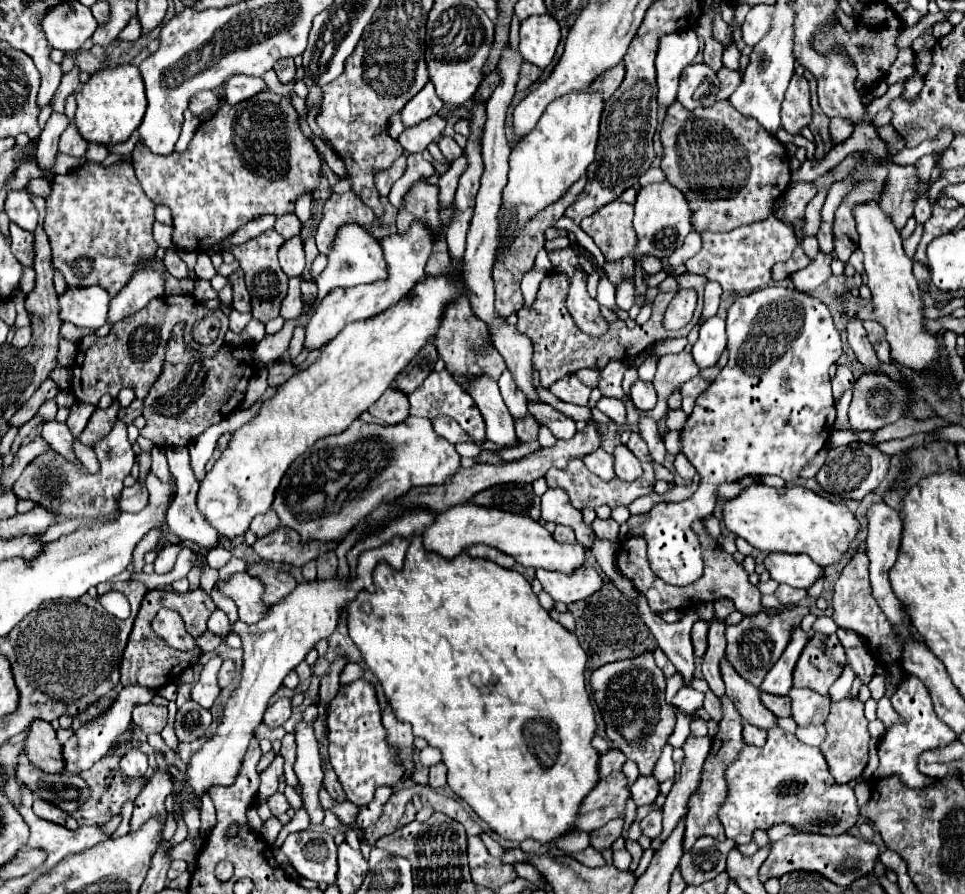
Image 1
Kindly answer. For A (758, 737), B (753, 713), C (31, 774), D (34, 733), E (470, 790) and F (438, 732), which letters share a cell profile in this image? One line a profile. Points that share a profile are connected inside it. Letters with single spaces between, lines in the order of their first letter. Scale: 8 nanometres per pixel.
A
B
C
D
E F

